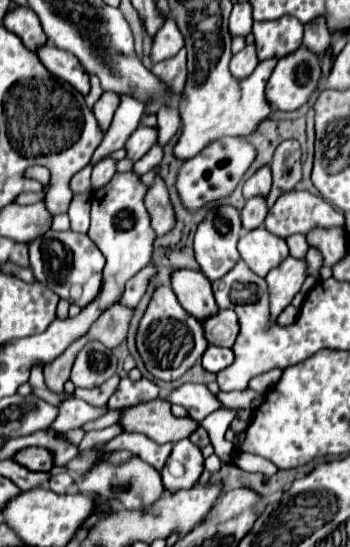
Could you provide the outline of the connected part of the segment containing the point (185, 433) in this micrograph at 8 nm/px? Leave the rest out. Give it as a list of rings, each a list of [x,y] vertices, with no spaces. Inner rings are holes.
[[[161,397],[123,411],[121,425],[127,433],[143,433],[161,445],[187,439],[199,429],[199,423],[191,417],[175,417]]]

